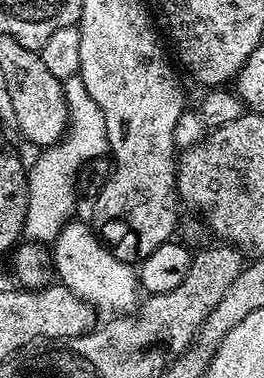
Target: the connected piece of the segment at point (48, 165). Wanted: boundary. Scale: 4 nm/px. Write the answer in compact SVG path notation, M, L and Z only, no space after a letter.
M79 74L71 75L63 82L68 111L68 128L64 138L46 147L29 168L24 235L40 244L51 244L59 235L64 224L70 221L77 199L75 179L79 169L90 159L108 153L108 134L105 128L104 113L85 88Z

